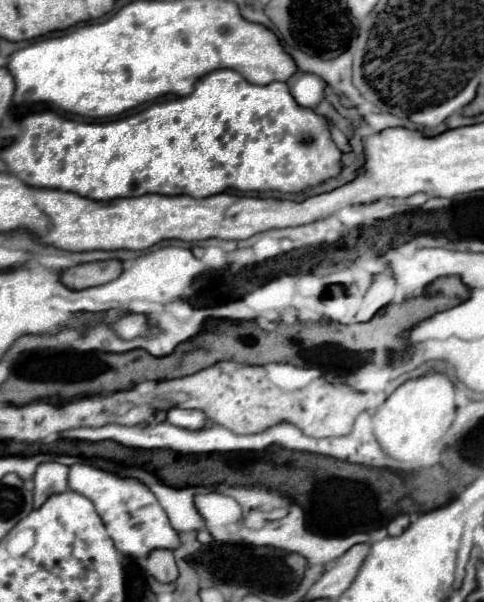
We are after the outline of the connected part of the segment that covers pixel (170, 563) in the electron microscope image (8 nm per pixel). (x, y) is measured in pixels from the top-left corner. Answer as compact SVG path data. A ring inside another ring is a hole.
M157 549L157 551L153 551L153 553L147 557L145 567L147 567L149 575L153 575L159 583L173 583L173 581L179 577L175 557L173 557L173 553L167 551L167 549Z

